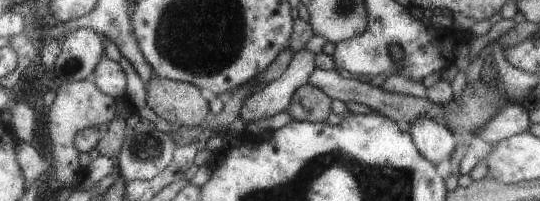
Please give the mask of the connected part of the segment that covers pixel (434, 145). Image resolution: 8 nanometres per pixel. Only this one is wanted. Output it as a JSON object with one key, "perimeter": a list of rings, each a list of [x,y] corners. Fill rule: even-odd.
{"perimeter":[[[425,115],[414,118],[410,126],[414,143],[425,158],[437,164],[452,157],[458,138],[448,126]]]}

